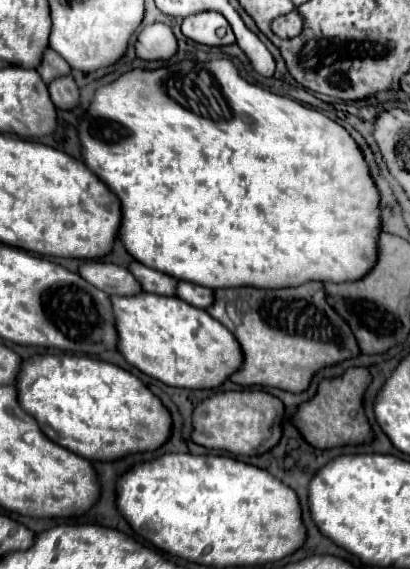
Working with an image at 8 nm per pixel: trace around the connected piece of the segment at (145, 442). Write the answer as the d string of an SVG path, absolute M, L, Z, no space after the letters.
M77 354L33 356L31 360L23 360L21 364L21 372L17 376L17 390L21 406L25 408L25 412L35 416L41 430L53 442L61 444L63 448L69 448L71 452L87 460L115 462L129 454L153 452L171 438L173 422L163 402L137 376L109 362Z

